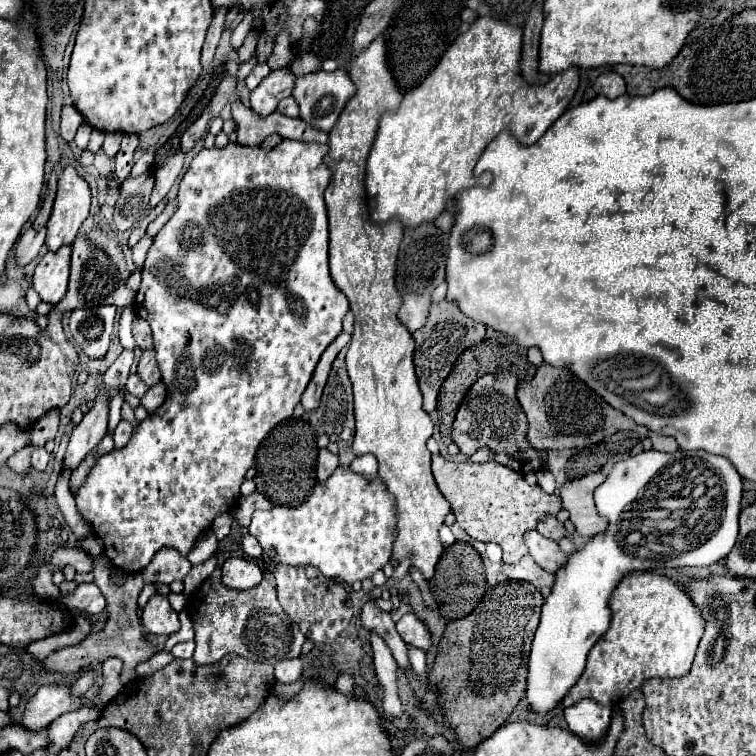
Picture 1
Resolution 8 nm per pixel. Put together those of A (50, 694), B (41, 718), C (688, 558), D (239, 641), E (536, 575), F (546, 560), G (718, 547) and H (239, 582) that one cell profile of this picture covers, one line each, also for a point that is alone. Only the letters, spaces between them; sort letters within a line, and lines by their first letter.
A B
C G
D
E
F
H

